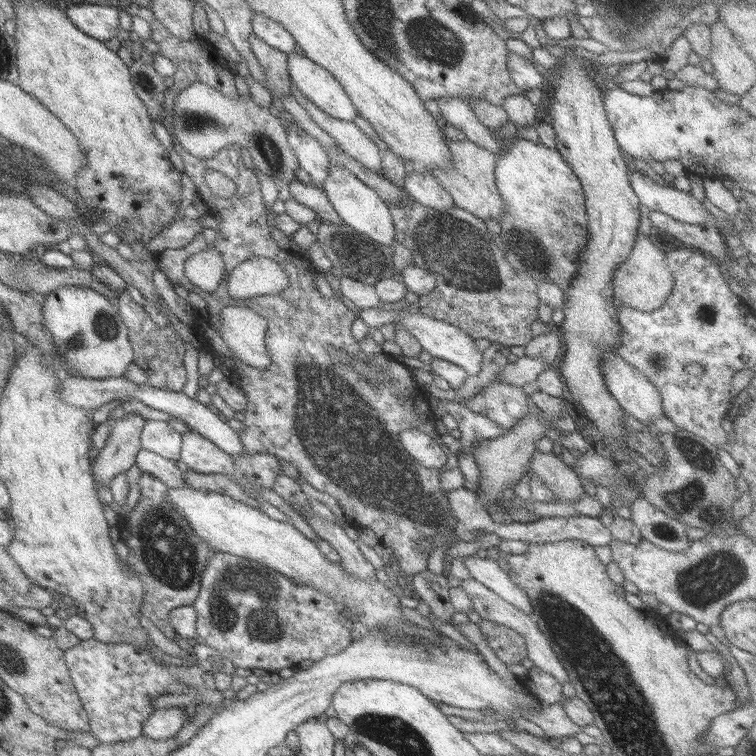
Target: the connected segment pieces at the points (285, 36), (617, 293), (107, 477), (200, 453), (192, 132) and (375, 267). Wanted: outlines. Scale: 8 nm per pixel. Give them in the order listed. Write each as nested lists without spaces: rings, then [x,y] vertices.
[[[255,13],[251,14],[251,34],[284,55],[295,50],[294,41],[285,28]]]
[[[637,234],[631,247],[631,253],[623,263],[618,264],[611,277],[612,296],[622,306],[634,308],[641,312],[651,312],[659,308],[673,288],[673,279],[664,262],[664,249],[654,245],[649,237]]]
[[[124,414],[121,419],[108,421],[110,432],[105,446],[93,453],[90,470],[95,487],[107,487],[120,473],[133,464],[141,448],[143,420],[138,414]]]
[[[187,431],[181,433],[179,462],[187,469],[198,474],[221,474],[232,476],[240,485],[245,484],[245,478],[239,470],[233,468],[233,460],[209,442],[199,436],[199,433]]]
[[[194,82],[175,92],[168,118],[177,144],[199,160],[211,158],[227,145],[237,145],[248,150],[254,170],[272,179],[276,188],[287,187],[296,180],[298,162],[286,143],[286,126],[281,125],[280,118],[253,103],[251,98],[243,100],[237,96],[237,99],[229,99],[207,85]]]
[[[320,222],[317,229],[316,244],[321,246],[325,258],[330,260],[336,272],[333,276],[337,276],[337,280],[340,280],[341,276],[345,276],[363,284],[373,285],[378,280],[395,276],[393,274],[392,250],[369,240],[367,236],[355,232],[343,223],[334,225]]]

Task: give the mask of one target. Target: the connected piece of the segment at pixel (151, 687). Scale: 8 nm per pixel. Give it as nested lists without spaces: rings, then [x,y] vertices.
[[[88,639],[64,650],[64,663],[88,721],[88,732],[99,744],[120,743],[137,738],[141,725],[153,715],[152,700],[162,694],[182,694],[186,688],[202,686],[199,665],[158,665],[152,656],[133,643],[102,643]]]

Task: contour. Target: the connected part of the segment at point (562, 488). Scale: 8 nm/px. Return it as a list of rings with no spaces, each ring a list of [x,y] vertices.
[[[533,450],[529,470],[553,492],[558,502],[573,503],[586,494],[576,473],[552,453],[542,454]]]

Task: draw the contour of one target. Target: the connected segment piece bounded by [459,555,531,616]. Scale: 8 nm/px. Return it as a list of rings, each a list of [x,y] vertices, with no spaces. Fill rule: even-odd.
[[[477,555],[465,556],[459,559],[465,565],[470,579],[479,582],[498,598],[530,616],[529,599],[521,589],[512,583],[505,570],[501,569],[494,560],[478,557]]]

